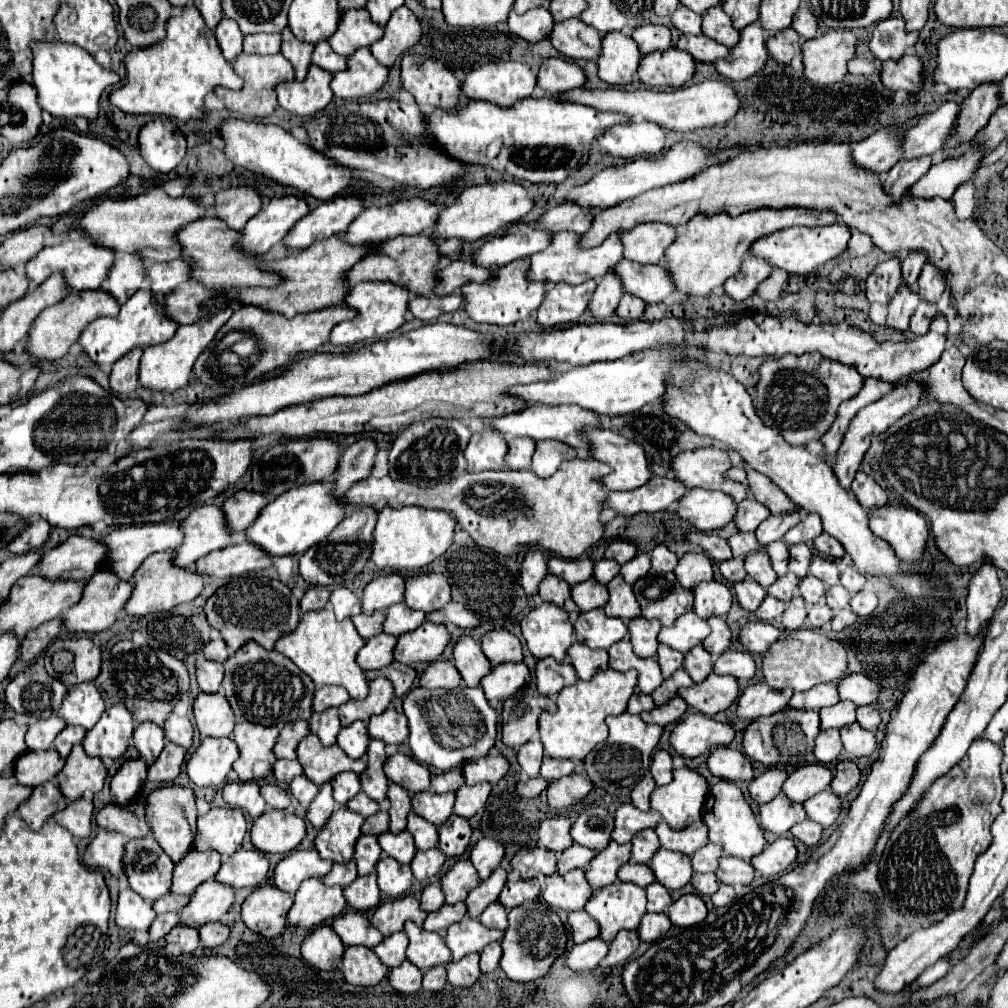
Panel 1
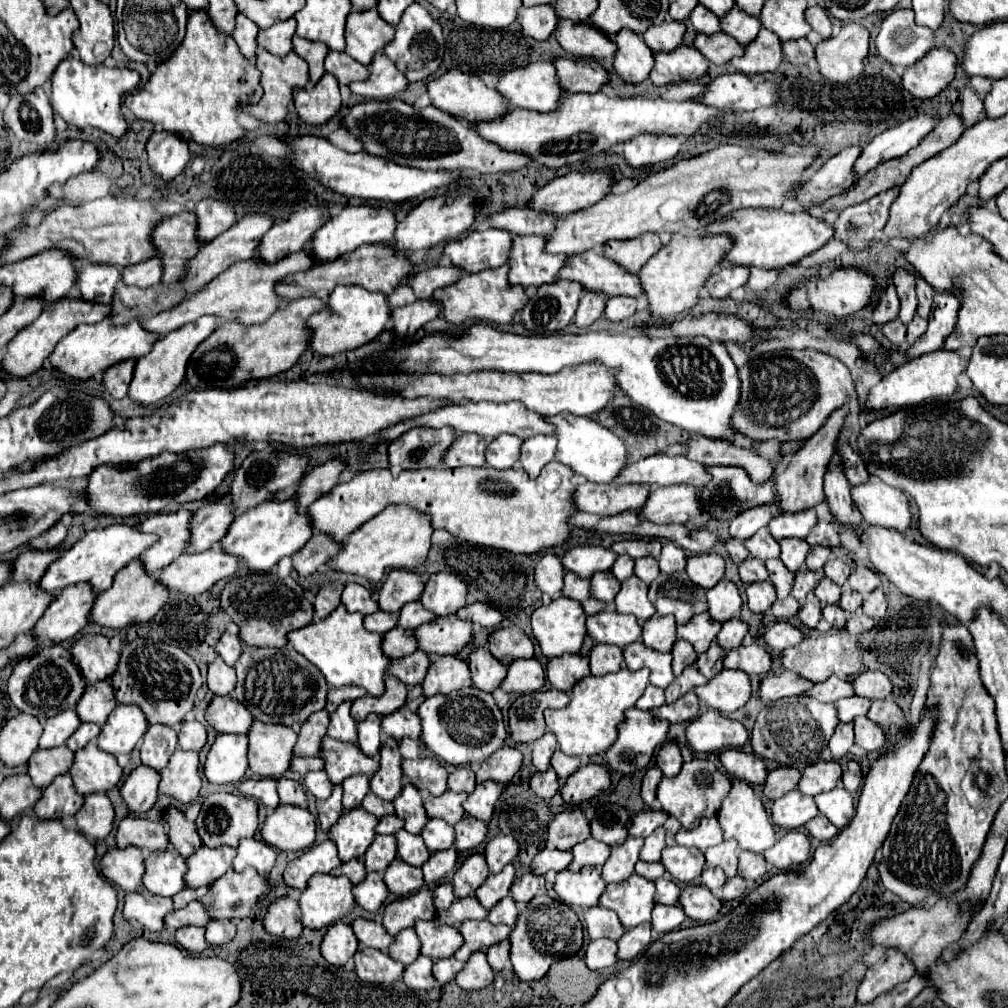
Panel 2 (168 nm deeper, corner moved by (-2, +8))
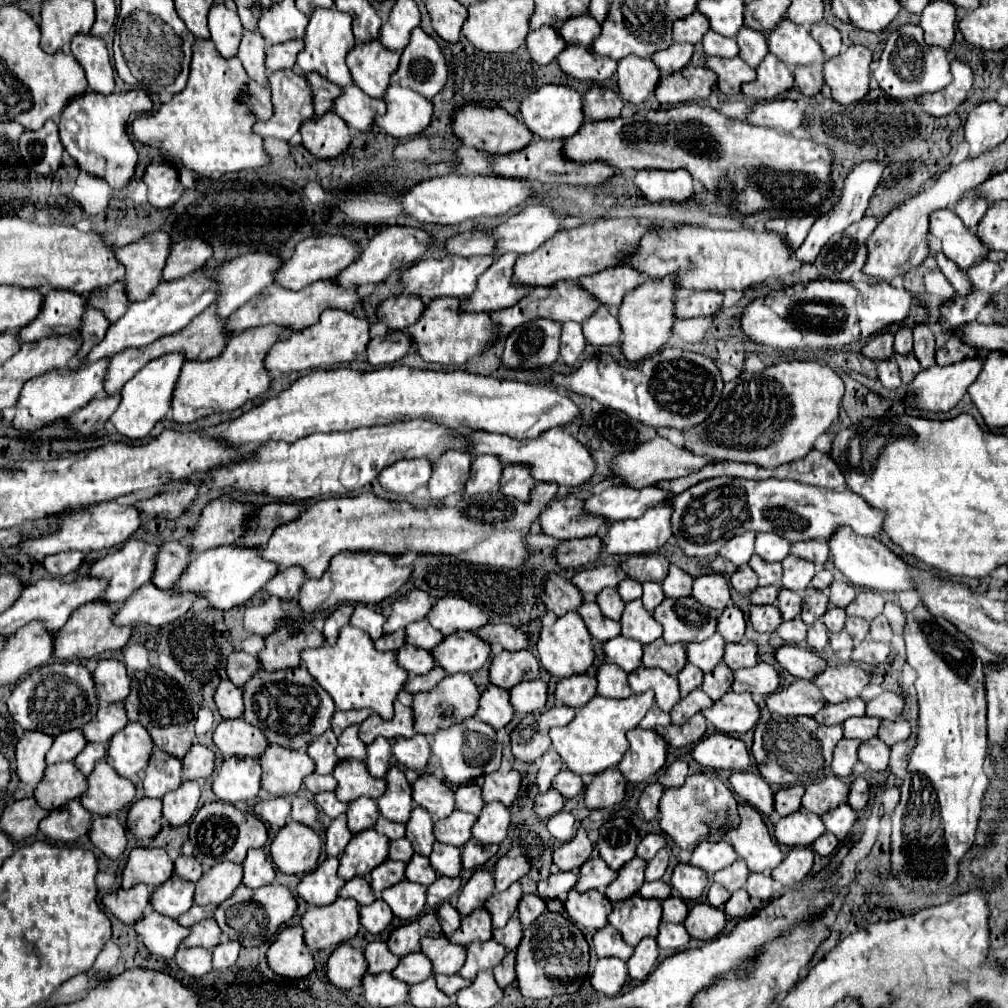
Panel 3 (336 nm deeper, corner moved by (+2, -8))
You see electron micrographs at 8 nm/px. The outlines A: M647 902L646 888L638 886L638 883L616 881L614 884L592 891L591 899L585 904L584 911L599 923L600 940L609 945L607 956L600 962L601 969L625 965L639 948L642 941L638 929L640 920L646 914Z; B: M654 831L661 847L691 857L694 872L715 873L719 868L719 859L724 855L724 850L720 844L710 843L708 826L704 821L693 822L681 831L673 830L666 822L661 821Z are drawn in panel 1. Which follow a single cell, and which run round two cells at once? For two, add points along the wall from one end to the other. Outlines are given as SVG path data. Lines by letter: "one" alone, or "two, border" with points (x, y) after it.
A: two, border (637, 930), (621, 929), (609, 944)
B: two, border (709, 843), (700, 847), (691, 857)

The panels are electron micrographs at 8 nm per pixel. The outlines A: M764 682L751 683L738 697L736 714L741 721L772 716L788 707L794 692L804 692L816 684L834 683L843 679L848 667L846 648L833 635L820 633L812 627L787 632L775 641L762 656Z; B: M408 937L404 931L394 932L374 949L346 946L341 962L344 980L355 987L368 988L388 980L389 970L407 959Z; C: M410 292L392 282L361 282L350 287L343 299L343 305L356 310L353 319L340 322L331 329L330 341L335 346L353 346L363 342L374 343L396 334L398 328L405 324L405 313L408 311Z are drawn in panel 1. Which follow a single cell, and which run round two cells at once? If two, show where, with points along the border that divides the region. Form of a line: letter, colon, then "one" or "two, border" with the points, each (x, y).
A: two, border (764, 682), (773, 688), (790, 687), (794, 691)
B: two, border (374, 949), (374, 953), (389, 969)
C: one

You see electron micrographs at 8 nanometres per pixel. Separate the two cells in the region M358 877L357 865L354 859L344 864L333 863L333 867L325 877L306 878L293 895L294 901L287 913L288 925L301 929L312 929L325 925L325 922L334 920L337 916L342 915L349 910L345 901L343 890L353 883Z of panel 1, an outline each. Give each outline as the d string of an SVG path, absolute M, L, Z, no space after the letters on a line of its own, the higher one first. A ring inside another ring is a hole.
M354 859L344 864L333 863L328 874L323 877L323 883L327 886L341 886L345 889L358 877L357 865Z
M306 878L293 895L288 925L314 930L342 915L349 910L343 890L341 886L325 885L322 878Z

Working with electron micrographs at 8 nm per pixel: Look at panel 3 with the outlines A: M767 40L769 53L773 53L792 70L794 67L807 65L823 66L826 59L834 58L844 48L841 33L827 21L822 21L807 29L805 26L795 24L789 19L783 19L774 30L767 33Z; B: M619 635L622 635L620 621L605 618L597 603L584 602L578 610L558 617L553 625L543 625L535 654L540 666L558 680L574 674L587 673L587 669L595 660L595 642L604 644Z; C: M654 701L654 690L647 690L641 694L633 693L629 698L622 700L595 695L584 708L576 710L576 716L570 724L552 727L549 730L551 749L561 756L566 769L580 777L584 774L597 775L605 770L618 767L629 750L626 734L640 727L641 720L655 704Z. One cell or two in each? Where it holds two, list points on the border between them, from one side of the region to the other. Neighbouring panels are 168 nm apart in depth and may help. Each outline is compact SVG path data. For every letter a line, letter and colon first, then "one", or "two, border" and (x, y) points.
A: two, border (810, 29), (809, 32), (822, 49), (825, 59)
B: two, border (576, 610), (576, 613), (595, 641)
C: one

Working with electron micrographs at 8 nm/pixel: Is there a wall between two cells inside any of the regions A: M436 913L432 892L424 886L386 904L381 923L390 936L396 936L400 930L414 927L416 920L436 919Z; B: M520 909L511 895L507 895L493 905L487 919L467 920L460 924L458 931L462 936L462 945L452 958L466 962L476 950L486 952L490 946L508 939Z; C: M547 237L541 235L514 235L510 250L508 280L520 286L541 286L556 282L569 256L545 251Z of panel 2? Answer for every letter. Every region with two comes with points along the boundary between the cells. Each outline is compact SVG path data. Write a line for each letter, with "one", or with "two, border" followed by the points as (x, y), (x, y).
A: one
B: two, border (486, 919), (495, 924), (506, 923), (511, 927)
C: one

